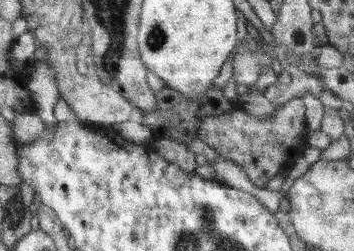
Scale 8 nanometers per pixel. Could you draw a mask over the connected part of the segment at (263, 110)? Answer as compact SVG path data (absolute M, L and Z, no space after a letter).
M264 67L260 73L260 78L252 85L246 94L238 97L236 105L242 107L247 113L263 119L272 117L276 106L265 96L266 88L276 79L276 74L271 67Z

